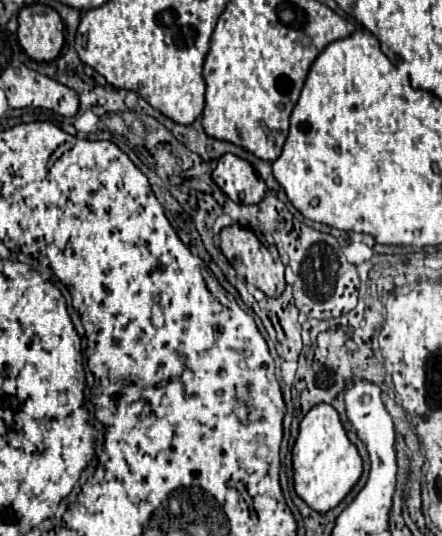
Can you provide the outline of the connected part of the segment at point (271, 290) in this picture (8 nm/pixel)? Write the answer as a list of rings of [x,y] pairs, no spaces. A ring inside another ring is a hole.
[[[228,226],[220,232],[220,250],[222,254],[228,258],[230,264],[238,264],[240,266],[240,274],[244,276],[244,280],[252,286],[256,286],[258,290],[262,290],[268,298],[278,298],[284,288],[284,264],[280,262],[280,256],[276,252],[276,246],[270,244],[262,244],[262,240],[248,228],[240,228],[240,226]]]

